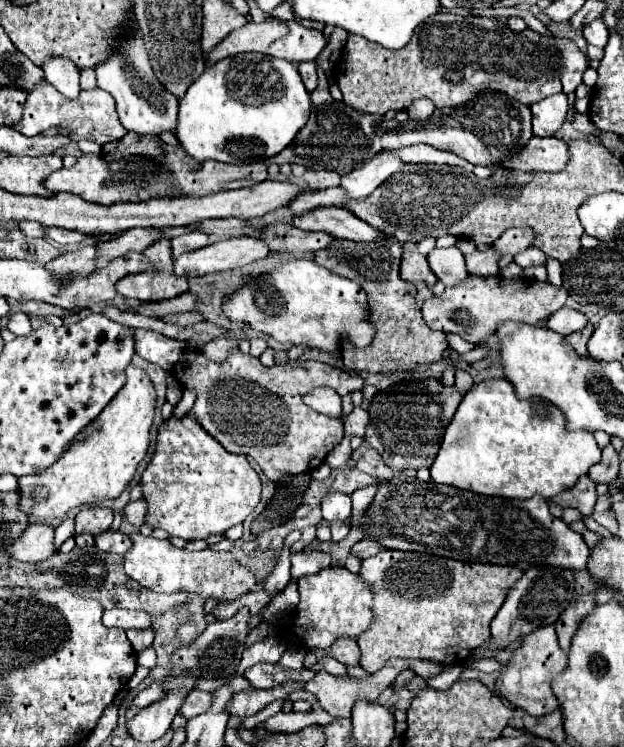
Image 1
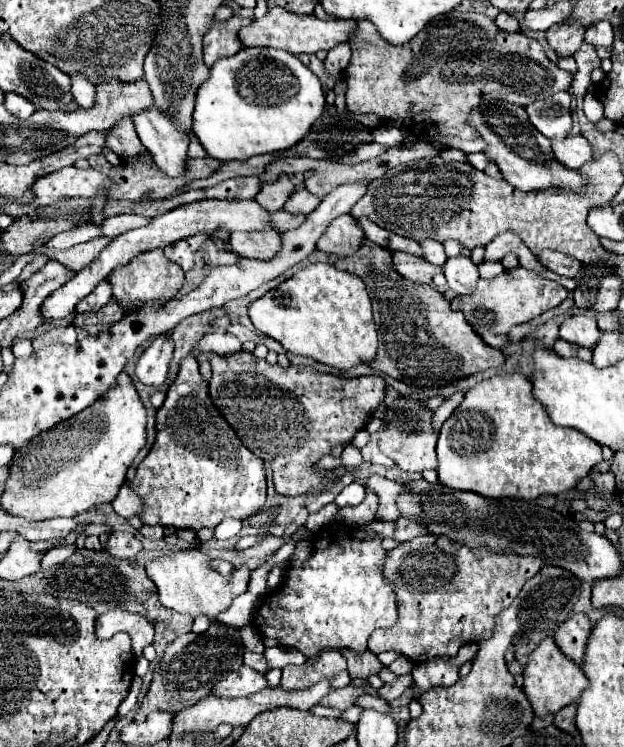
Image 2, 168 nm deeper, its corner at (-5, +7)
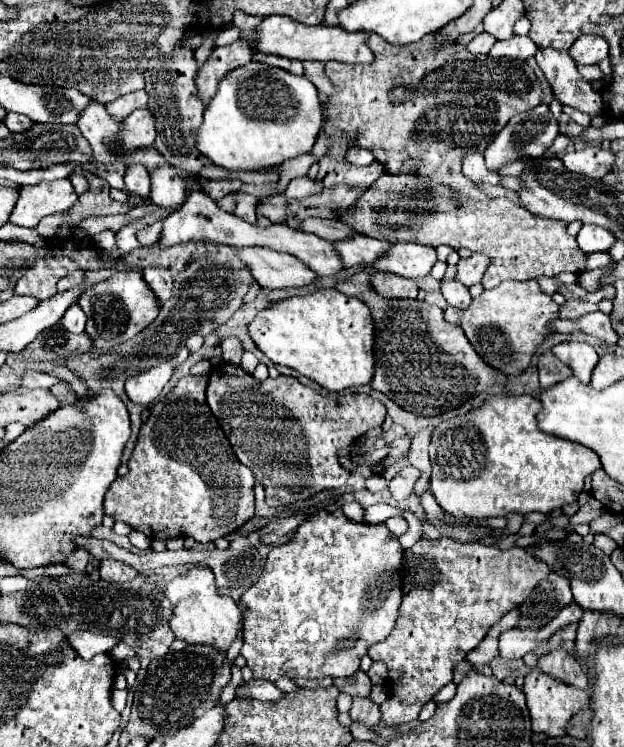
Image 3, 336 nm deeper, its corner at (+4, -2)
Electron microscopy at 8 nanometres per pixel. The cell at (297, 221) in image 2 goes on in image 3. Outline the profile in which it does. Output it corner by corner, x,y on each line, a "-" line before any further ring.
307,218
307,220
301,222
299,230
309,232
309,234
317,234
319,238
329,240
329,242
335,242
335,240
341,240
341,238
355,234
339,218
331,218
331,220
327,220
327,218

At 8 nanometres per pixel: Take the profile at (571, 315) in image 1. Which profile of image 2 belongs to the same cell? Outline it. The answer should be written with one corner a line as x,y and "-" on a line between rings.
576,315
576,317
568,317
560,325
560,339
580,347
594,349
596,343
600,341
600,329
596,327
596,321
592,317

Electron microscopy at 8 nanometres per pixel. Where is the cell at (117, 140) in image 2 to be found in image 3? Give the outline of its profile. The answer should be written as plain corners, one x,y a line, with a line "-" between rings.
127,166
125,172
125,186
133,194
141,194
143,198
149,198
151,192
151,182
149,182
149,172
145,166

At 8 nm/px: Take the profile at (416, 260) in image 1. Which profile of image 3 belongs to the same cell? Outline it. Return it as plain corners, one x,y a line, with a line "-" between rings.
375,272
371,276
371,284
385,298
417,298
419,284
411,278
403,278
391,272

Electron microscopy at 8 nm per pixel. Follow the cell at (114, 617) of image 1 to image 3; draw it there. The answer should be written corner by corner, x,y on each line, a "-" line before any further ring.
75,630
73,634
69,634
69,642
81,658
91,660
95,654
109,652
121,640
117,640
113,636
105,636
105,634
93,634
87,630

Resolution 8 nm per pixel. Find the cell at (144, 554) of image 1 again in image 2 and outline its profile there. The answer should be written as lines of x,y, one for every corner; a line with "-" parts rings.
186,549
186,551
174,551
172,555
158,557
152,563
146,563
146,573
156,583
162,605
178,613
186,613
190,617
206,615
210,621
216,621
218,613
228,609
234,597
246,593
250,569
240,567
234,569
228,577
220,577
216,571
208,567
208,561
210,559
204,553

